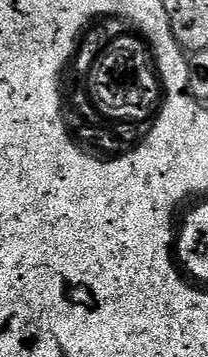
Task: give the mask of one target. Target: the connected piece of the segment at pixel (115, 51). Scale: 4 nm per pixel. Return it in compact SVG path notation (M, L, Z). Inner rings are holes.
M113 18L88 24L68 52L65 71L69 71L71 93L71 107L66 108L65 122L74 134L80 132L87 138L79 143L83 151L93 156L114 157L143 140L161 106L161 84L147 40L131 24Z

